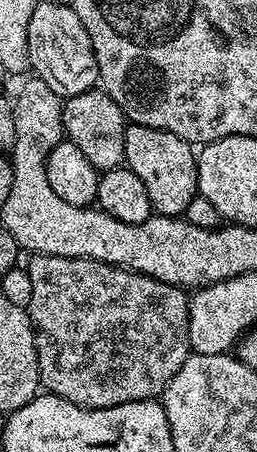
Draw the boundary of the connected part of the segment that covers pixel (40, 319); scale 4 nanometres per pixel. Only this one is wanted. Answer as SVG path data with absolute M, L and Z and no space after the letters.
M38 253L31 259L29 267L31 275L31 303L27 310L29 320L33 323L33 332L37 338L37 358L41 372L42 386L57 397L67 399L84 409L106 409L132 401L151 401L160 398L161 393L171 383L175 371L183 367L190 355L189 347L189 311L190 294L177 285L168 285L154 277L142 273L132 273L129 269L121 269L118 265L108 265L86 257L56 257Z

